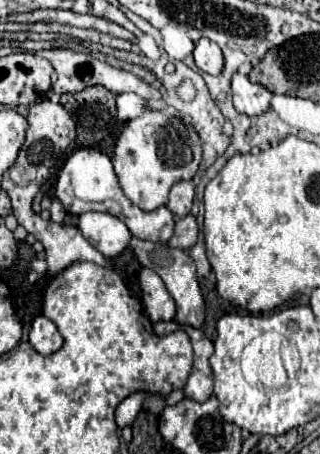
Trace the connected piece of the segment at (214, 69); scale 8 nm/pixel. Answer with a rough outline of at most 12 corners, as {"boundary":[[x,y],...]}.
{"boundary":[[201,39],[195,45],[195,63],[209,75],[223,69],[217,43]]}

